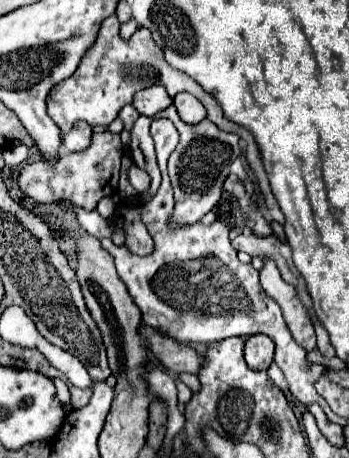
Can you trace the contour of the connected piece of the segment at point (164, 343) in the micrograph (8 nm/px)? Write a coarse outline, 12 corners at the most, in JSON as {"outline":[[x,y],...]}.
{"outline":[[156,329],[140,331],[152,353],[172,373],[194,373],[204,357]]}

